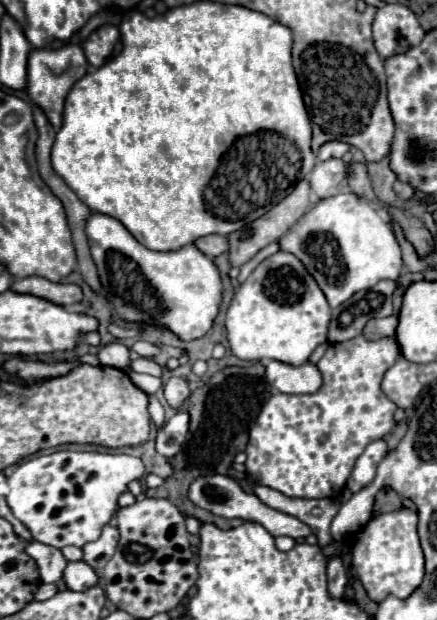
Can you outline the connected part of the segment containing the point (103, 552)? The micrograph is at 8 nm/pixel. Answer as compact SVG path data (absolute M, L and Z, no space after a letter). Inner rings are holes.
M107 524L95 542L83 544L83 548L81 548L83 560L95 570L105 568L105 564L111 560L115 548L117 548L117 540L119 540L119 530L111 524Z

